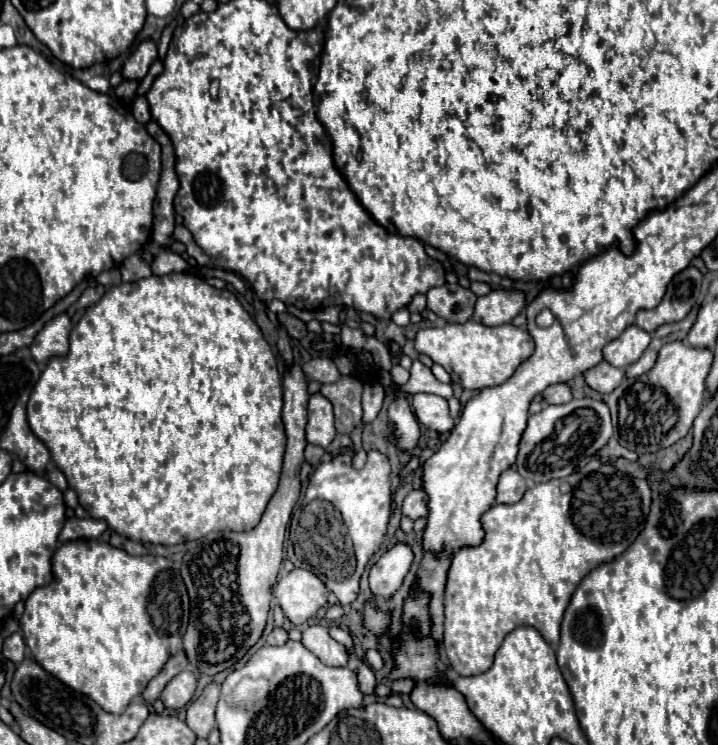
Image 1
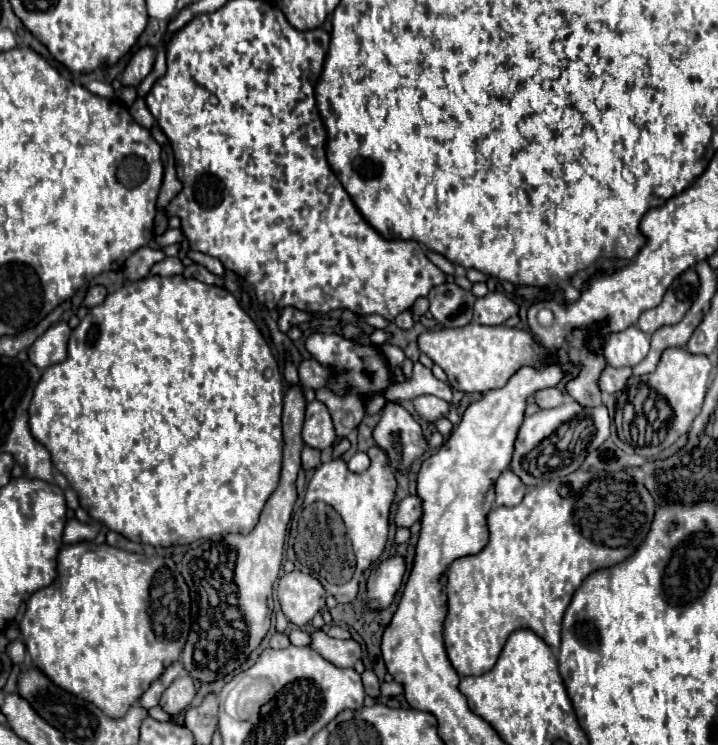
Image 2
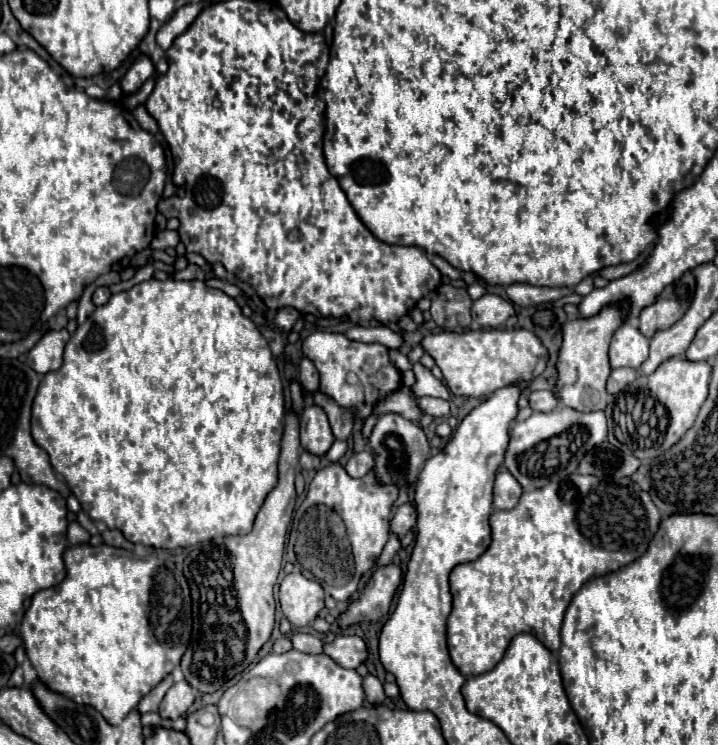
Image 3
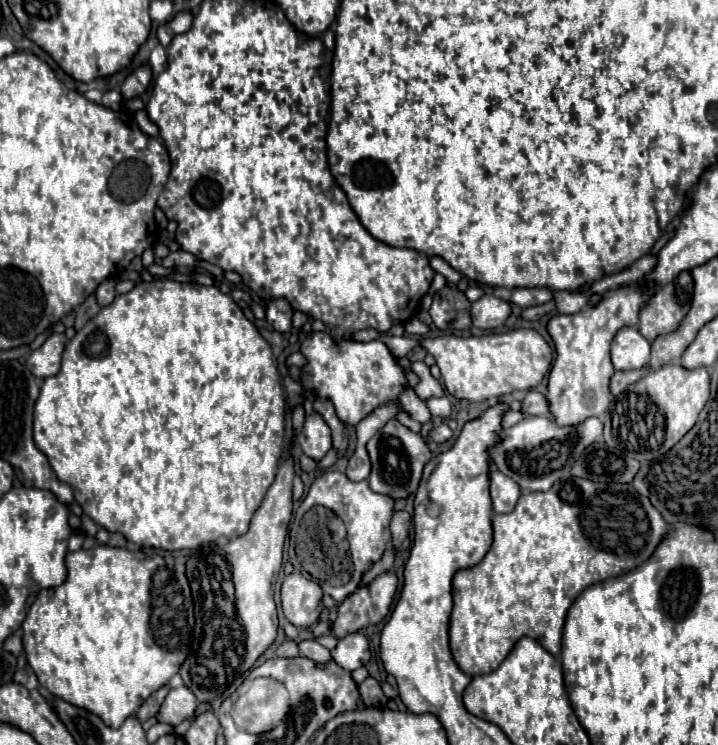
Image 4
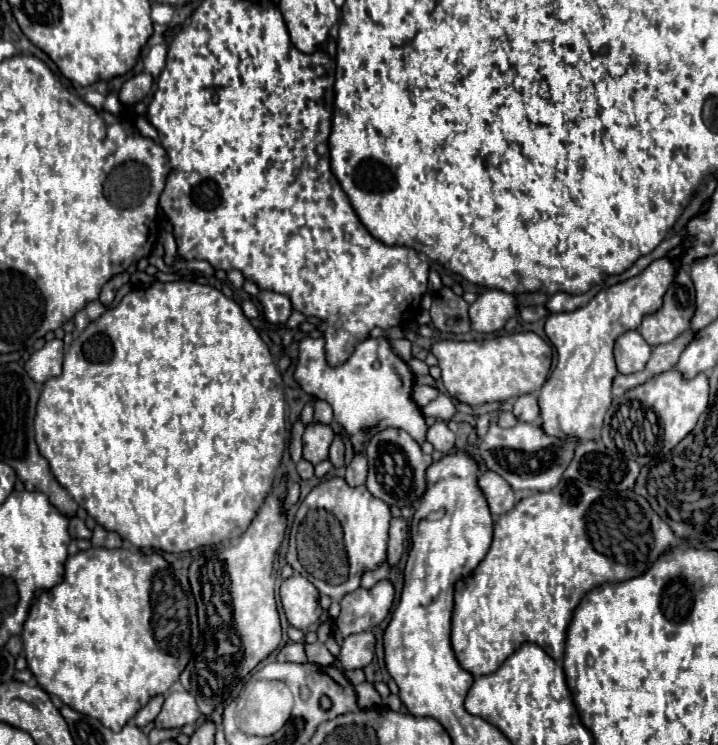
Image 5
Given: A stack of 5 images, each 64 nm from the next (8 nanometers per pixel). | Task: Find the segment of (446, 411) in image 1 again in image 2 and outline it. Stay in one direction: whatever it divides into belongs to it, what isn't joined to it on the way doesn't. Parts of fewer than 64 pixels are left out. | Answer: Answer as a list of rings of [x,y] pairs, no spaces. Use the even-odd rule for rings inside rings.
[[[418,396],[412,402],[424,422],[434,422],[434,426],[438,428],[438,432],[442,436],[450,434],[452,422],[446,418],[448,416],[448,402],[446,400],[436,398],[436,396]]]

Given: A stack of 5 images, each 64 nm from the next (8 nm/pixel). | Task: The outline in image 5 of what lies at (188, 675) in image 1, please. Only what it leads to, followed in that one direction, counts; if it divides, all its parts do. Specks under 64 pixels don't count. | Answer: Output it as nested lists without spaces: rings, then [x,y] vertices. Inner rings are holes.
[[[170,692],[162,704],[160,714],[156,716],[156,728],[182,728],[186,724],[196,724],[200,720],[200,712],[196,700],[188,692]]]

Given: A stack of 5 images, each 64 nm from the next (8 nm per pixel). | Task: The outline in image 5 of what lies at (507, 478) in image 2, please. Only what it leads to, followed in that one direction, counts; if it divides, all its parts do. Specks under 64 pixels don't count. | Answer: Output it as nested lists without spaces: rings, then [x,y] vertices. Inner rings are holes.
[[[484,470],[478,484],[480,484],[480,488],[482,488],[482,492],[484,492],[486,500],[488,500],[492,516],[506,514],[506,512],[510,512],[514,508],[514,504],[516,504],[514,490],[502,476],[496,476],[496,472]]]

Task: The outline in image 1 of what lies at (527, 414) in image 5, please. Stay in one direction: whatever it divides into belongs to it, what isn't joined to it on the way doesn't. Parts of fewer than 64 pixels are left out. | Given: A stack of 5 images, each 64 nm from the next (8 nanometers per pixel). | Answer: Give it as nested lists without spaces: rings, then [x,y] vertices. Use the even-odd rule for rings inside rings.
[[[560,382],[560,384],[552,384],[542,396],[544,396],[546,404],[564,404],[564,402],[572,400],[572,390],[566,382]]]

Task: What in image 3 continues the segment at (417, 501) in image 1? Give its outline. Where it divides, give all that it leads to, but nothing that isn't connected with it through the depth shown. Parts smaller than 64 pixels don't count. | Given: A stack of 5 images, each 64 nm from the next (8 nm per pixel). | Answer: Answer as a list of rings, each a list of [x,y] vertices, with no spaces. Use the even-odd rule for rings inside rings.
[[[406,502],[402,506],[398,506],[392,522],[390,522],[390,528],[392,532],[396,532],[400,538],[416,524],[416,508],[412,502]]]

